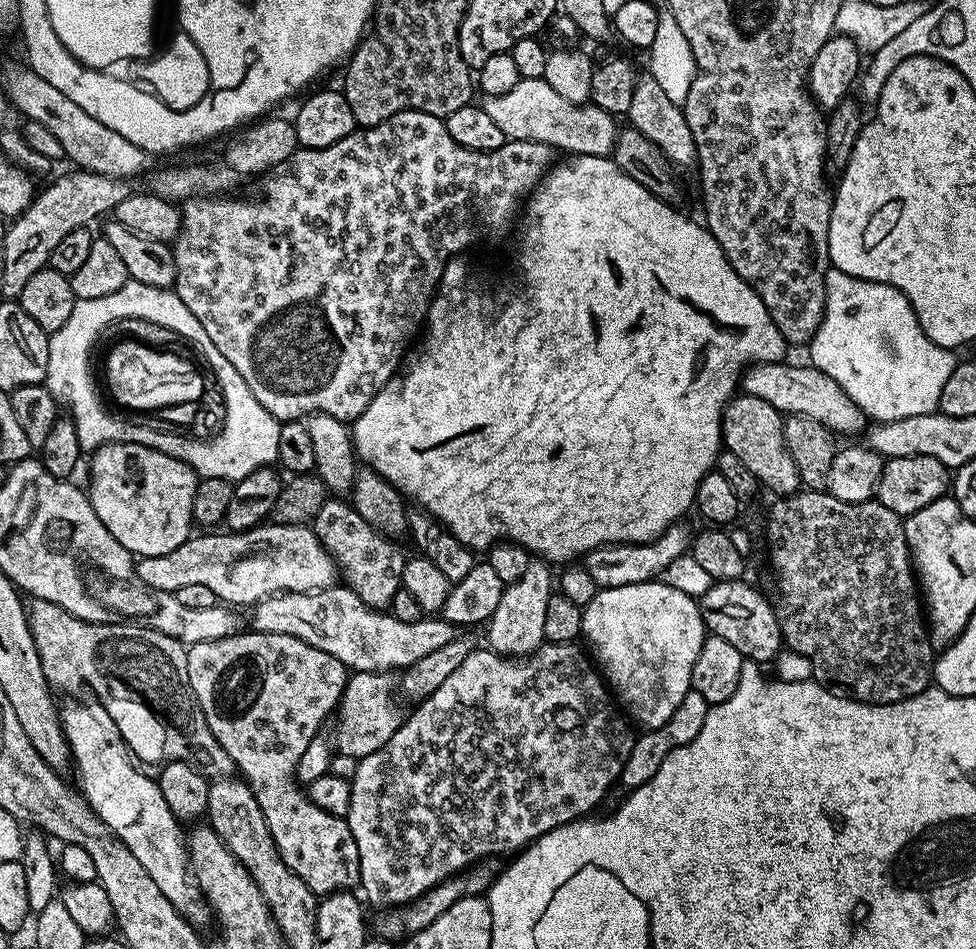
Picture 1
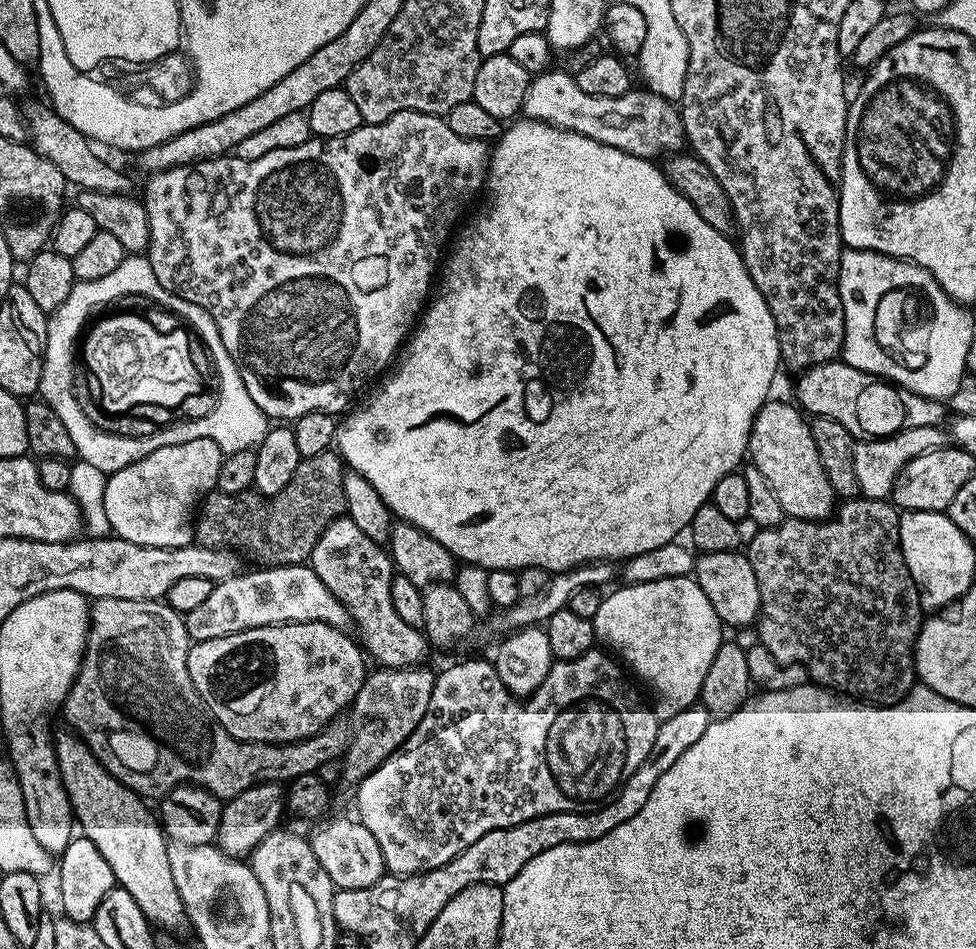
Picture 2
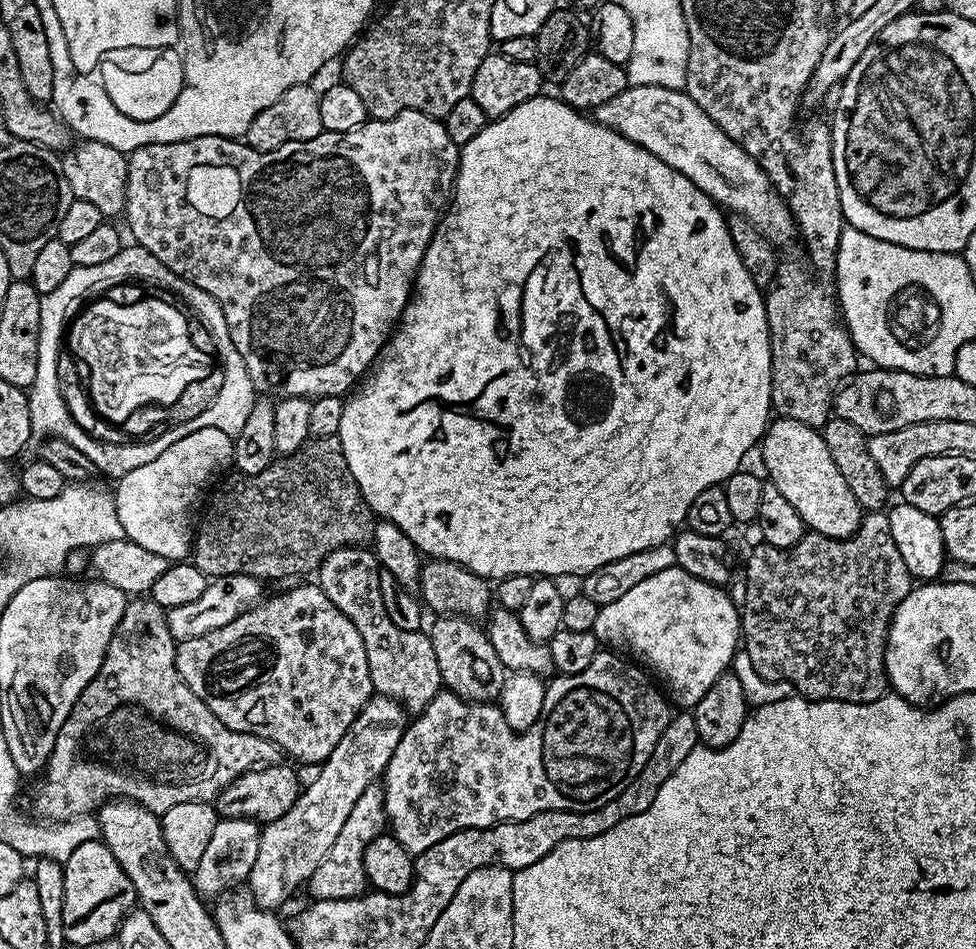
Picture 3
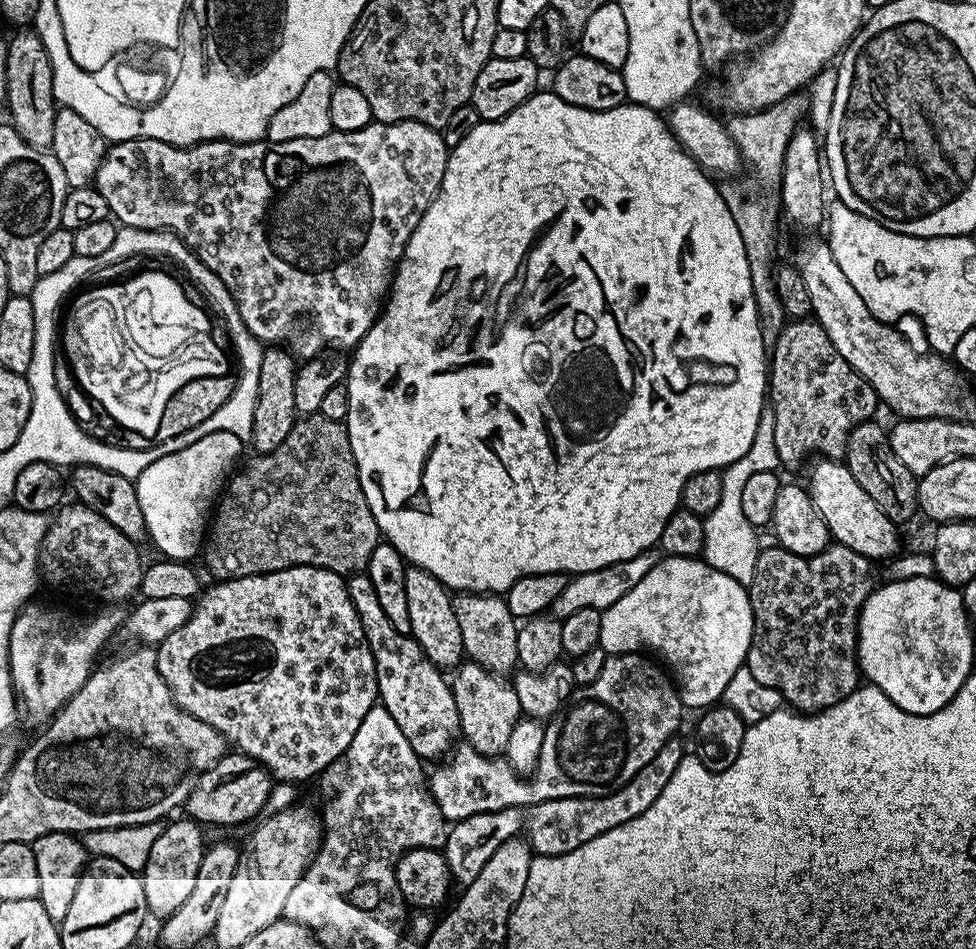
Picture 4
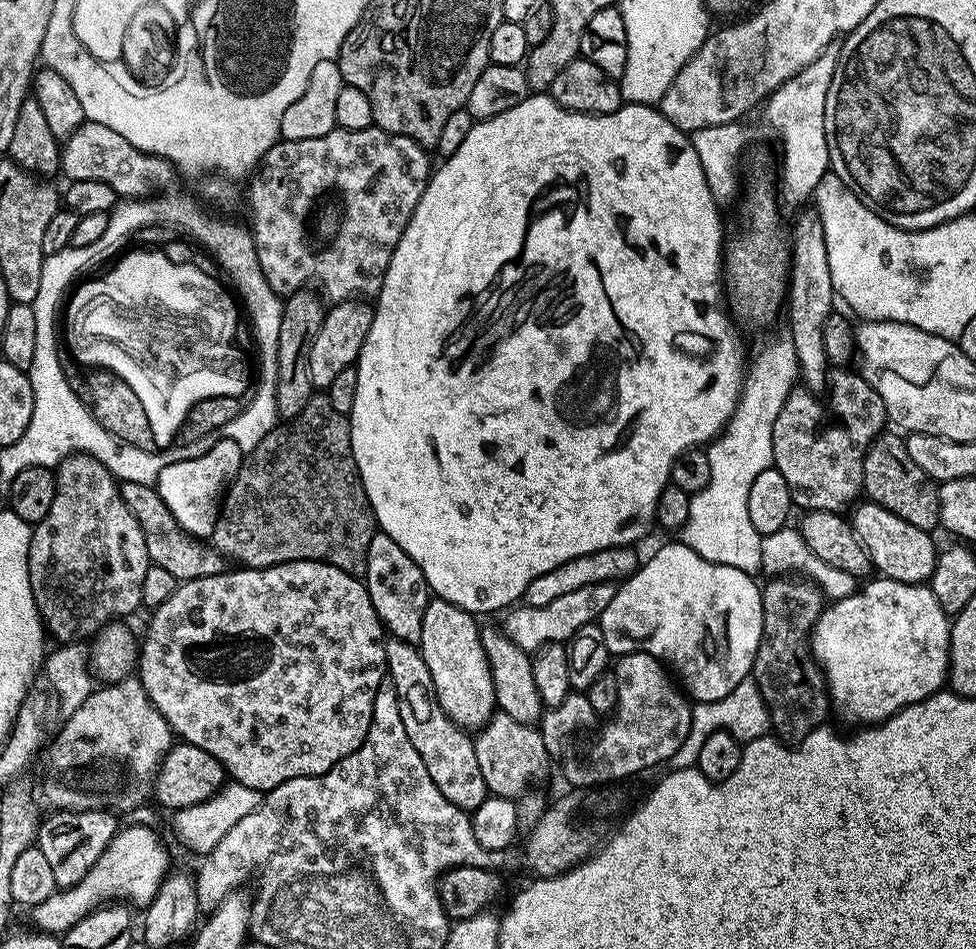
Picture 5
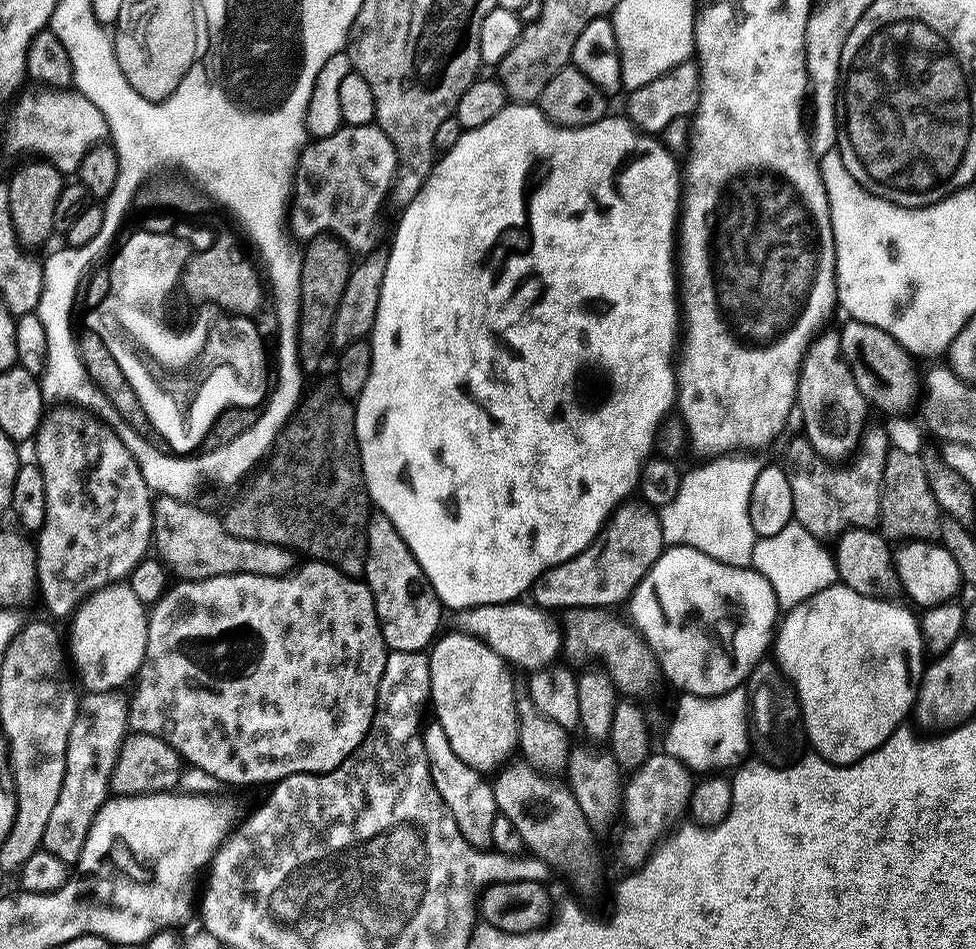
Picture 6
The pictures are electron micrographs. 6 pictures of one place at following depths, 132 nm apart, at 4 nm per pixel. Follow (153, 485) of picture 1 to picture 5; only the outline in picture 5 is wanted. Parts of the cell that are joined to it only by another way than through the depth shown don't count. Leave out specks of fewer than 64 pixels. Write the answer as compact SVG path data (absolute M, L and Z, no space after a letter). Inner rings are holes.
M217 439L216 443L207 445L203 450L205 452L201 456L188 454L182 462L166 466L154 485L162 502L166 502L166 510L174 514L178 526L189 536L197 538L211 537L216 517L220 515L222 497L238 474L246 455L238 442L222 439Z

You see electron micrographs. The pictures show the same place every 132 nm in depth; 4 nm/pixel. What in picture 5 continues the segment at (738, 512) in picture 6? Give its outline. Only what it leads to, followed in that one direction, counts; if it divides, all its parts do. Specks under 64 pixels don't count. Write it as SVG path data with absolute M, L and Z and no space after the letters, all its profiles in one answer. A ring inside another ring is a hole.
M791 335L776 336L768 340L760 348L760 353L747 365L744 386L740 389L740 401L724 431L707 445L710 458L710 482L700 492L691 493L690 518L686 518L686 526L682 530L682 543L694 550L702 558L722 566L734 566L743 572L753 574L762 569L762 538L758 530L754 530L754 522L750 522L750 509L746 502L750 498L750 486L762 470L773 467L774 458L774 421L782 411L782 402L797 387L800 364L796 361L796 351Z

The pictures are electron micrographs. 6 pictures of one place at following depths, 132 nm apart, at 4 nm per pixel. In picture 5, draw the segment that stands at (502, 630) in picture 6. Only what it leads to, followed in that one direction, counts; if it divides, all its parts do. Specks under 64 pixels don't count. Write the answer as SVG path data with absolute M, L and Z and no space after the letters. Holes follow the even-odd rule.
M607 580L590 586L578 586L578 590L570 590L570 594L562 594L562 598L554 598L554 602L547 606L524 604L513 607L507 613L509 616L502 621L503 630L514 646L522 646L522 650L529 654L535 654L544 644L564 644L571 641L573 634L582 630L582 626L599 621L602 610L610 606L610 598L614 598L616 590L617 585Z

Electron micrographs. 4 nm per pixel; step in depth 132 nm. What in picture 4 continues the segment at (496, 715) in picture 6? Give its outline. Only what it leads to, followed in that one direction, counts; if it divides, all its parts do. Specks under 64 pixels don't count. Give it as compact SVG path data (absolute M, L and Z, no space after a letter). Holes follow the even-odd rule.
M415 566L405 567L406 607L410 613L410 634L422 646L426 658L441 670L452 670L465 659L462 646L462 630L458 630L458 618L454 618L453 597L449 589L434 574Z

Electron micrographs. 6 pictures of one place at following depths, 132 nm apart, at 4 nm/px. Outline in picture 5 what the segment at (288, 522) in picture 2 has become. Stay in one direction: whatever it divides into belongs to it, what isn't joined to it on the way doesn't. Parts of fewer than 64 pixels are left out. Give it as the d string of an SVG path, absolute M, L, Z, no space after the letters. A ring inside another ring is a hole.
M314 394L306 402L306 406L302 406L302 414L298 414L290 421L277 423L264 435L262 442L258 442L258 446L254 446L254 450L245 455L238 474L233 478L232 483L228 485L222 497L220 515L216 517L216 525L212 531L210 543L224 557L225 561L232 562L232 560L237 560L235 562L237 565L246 568L269 568L275 564L313 560L314 562L329 564L330 566L338 566L338 570L342 570L346 574L364 578L368 575L370 538L377 530L376 518L372 514L368 495L360 481L358 466L354 462L354 454L352 453L352 425L349 417L343 412L334 410L334 406L330 406L330 398L327 394Z

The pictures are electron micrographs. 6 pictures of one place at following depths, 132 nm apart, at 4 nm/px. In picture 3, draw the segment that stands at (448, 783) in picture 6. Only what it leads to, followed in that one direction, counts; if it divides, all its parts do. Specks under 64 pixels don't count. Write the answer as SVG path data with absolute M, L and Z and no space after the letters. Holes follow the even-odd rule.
M371 547L339 548L320 563L318 583L326 598L330 598L330 602L334 602L334 606L358 626L362 646L366 646L373 693L399 700L409 713L419 714L442 690L438 658L434 658L431 635L423 631L398 630L398 626L390 622L386 602L382 602L381 571Z

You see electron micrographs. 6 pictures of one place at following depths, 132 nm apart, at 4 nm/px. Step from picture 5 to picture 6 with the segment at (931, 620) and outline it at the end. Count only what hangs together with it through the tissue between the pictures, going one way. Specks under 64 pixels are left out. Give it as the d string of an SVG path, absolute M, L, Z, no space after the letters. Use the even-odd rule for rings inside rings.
M839 582L831 584L826 590L822 590L818 594L814 594L810 599L802 601L796 608L791 609L787 613L788 616L779 621L778 631L774 636L774 652L776 648L775 663L781 672L790 681L797 697L798 712L802 719L802 732L812 743L811 751L819 754L822 759L829 760L832 764L857 764L868 752L873 752L876 748L882 746L882 742L886 742L886 738L890 738L890 734L895 728L901 727L905 723L904 720L908 716L908 711L913 711L917 695L920 691L920 678L924 675L926 667L926 649L924 647L924 636L920 632L920 622L917 613L907 603L895 604L897 601L892 598L881 598L879 596L863 596L848 587L846 584Z

